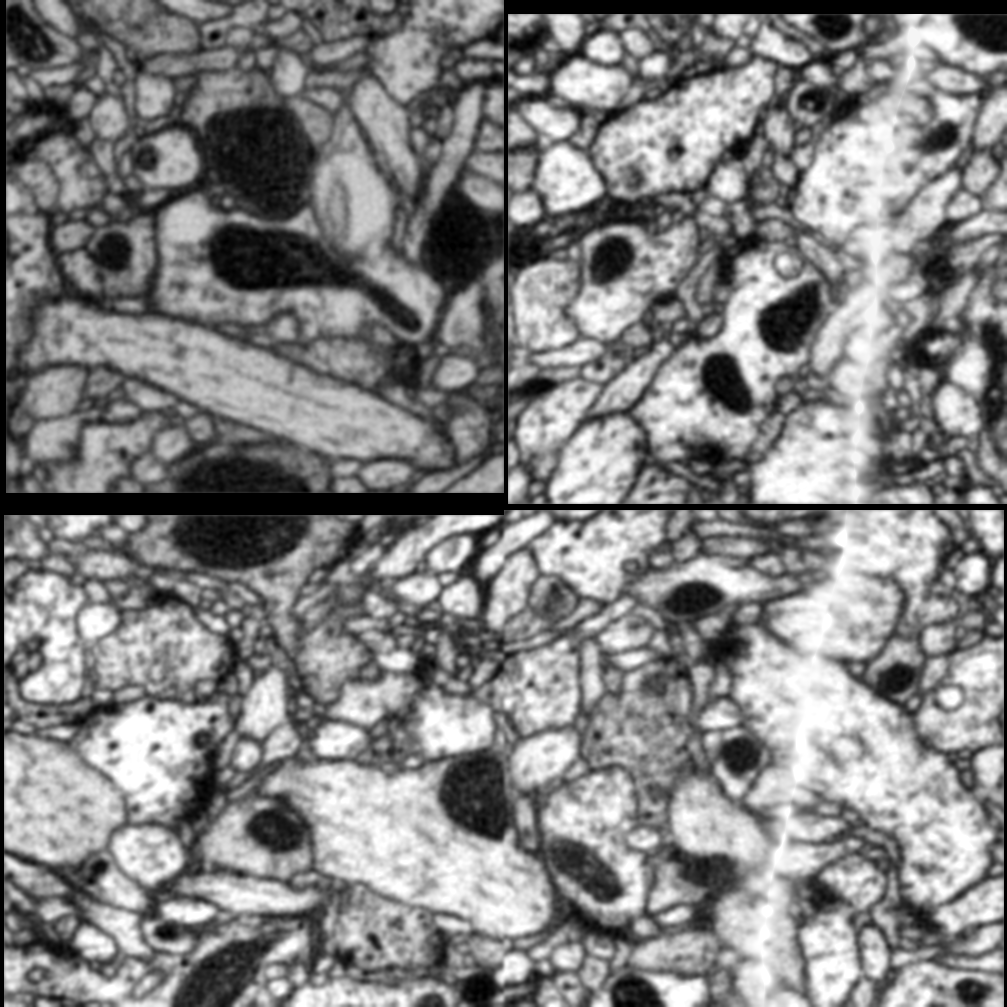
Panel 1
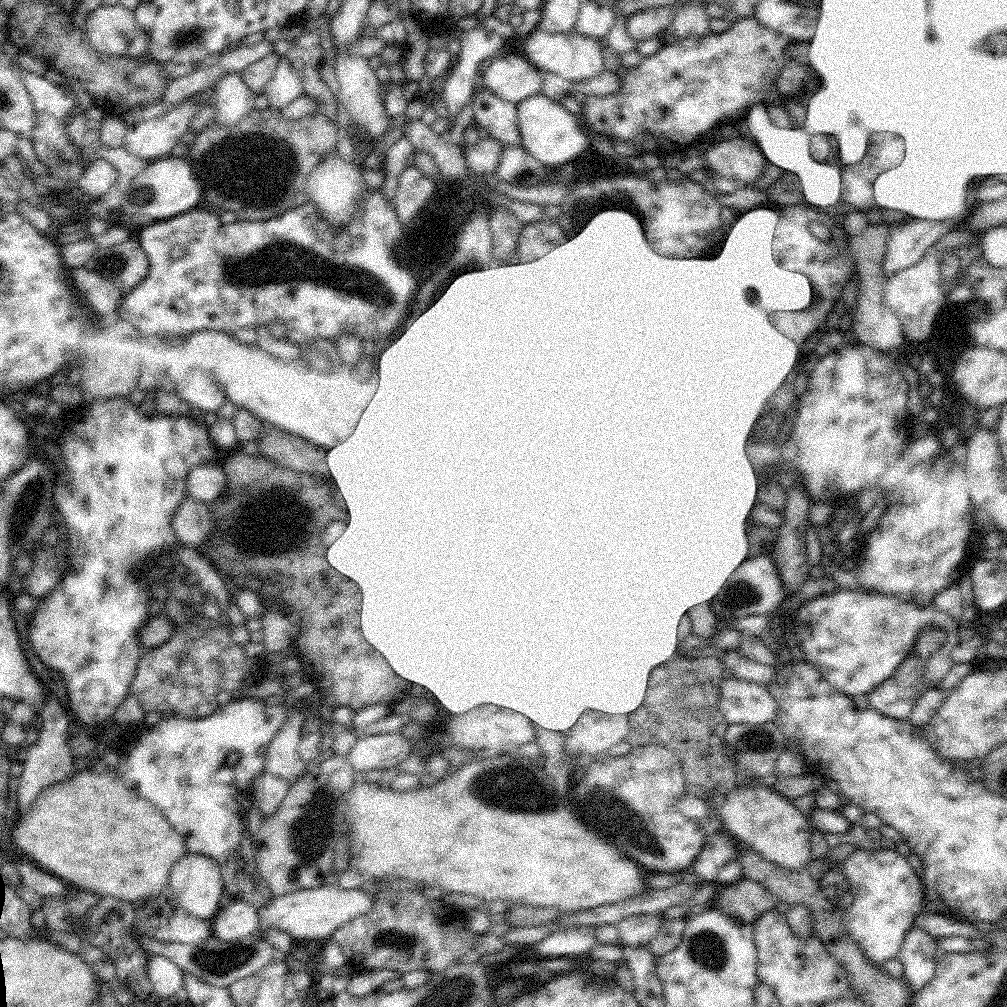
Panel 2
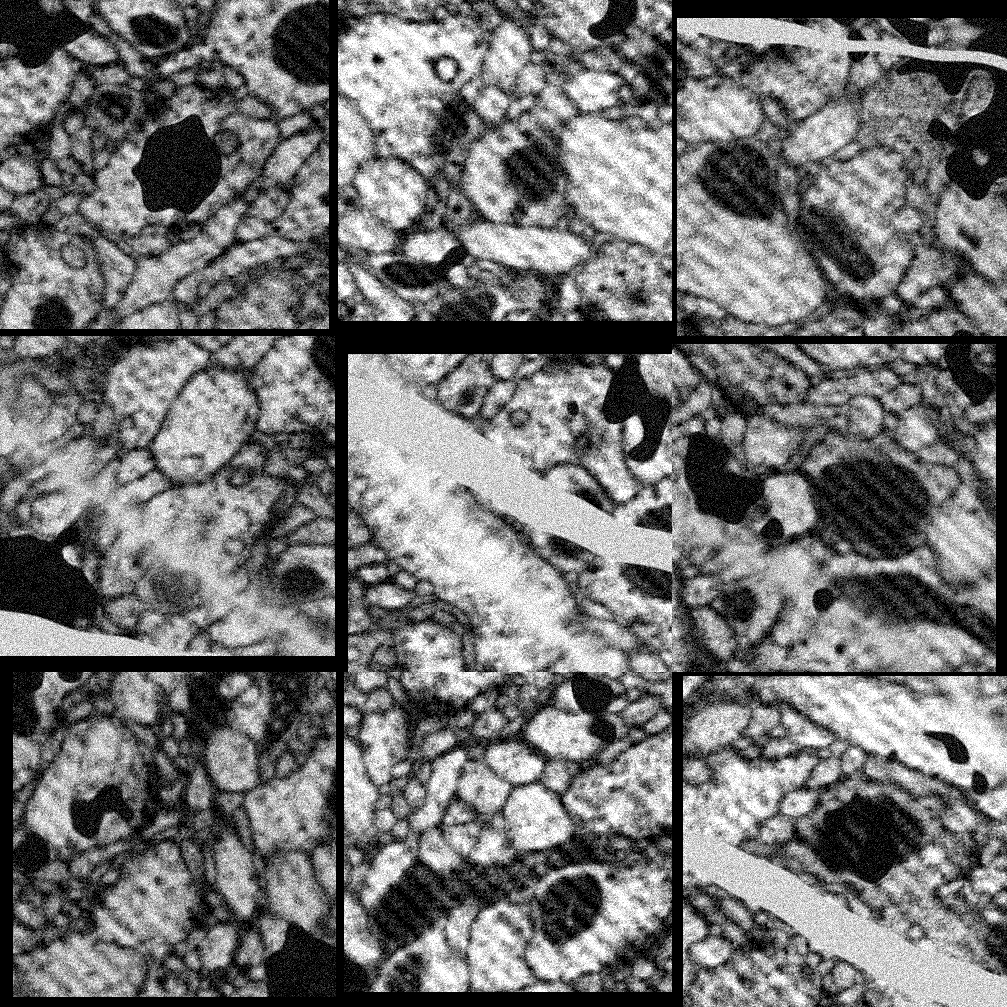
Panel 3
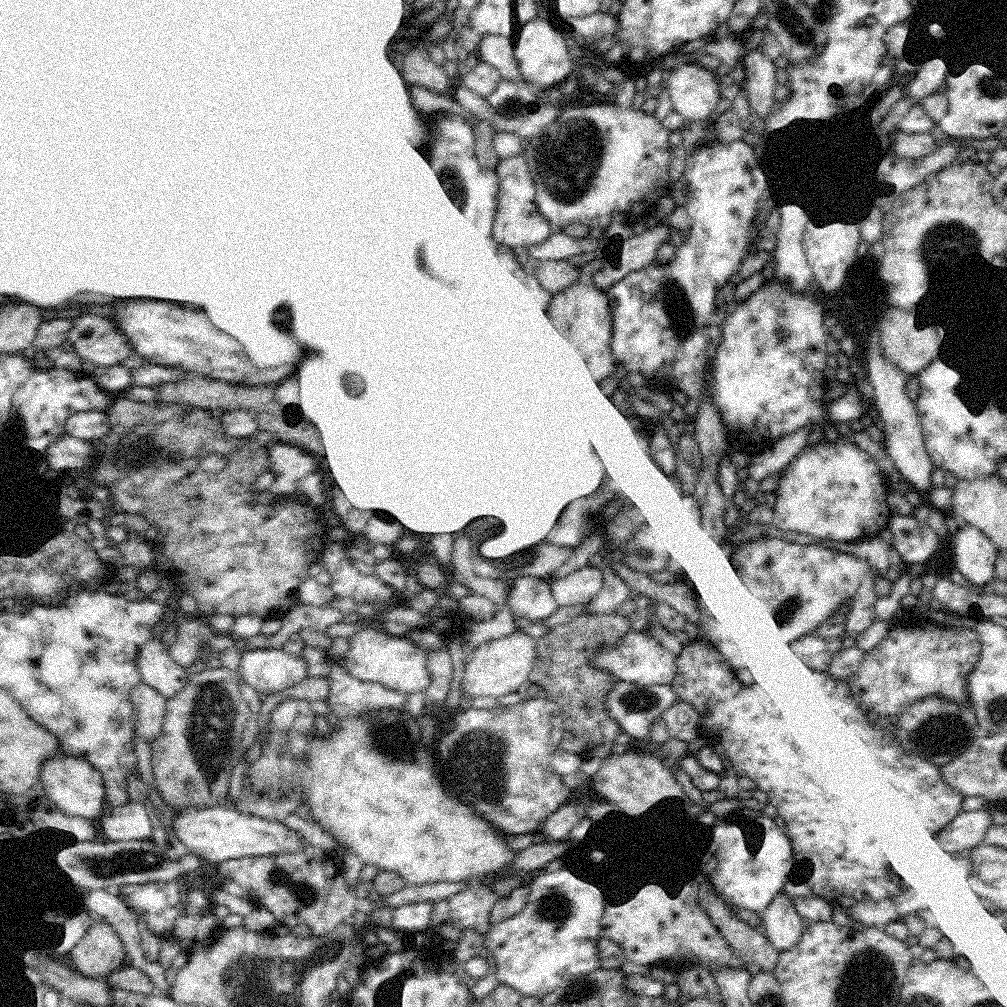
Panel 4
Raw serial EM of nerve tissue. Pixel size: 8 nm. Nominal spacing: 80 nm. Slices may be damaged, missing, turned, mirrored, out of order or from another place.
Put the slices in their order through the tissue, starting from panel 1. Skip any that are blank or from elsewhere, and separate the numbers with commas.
1, 3, 2, 4

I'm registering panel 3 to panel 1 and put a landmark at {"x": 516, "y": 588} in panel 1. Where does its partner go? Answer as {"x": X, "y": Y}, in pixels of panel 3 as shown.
{"x": 129, "y": 567}

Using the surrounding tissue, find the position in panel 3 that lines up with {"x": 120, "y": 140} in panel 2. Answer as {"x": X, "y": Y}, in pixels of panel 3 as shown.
{"x": 746, "y": 437}

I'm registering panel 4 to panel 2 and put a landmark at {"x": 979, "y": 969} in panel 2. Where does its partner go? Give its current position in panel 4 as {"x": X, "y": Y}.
{"x": 837, "y": 938}

